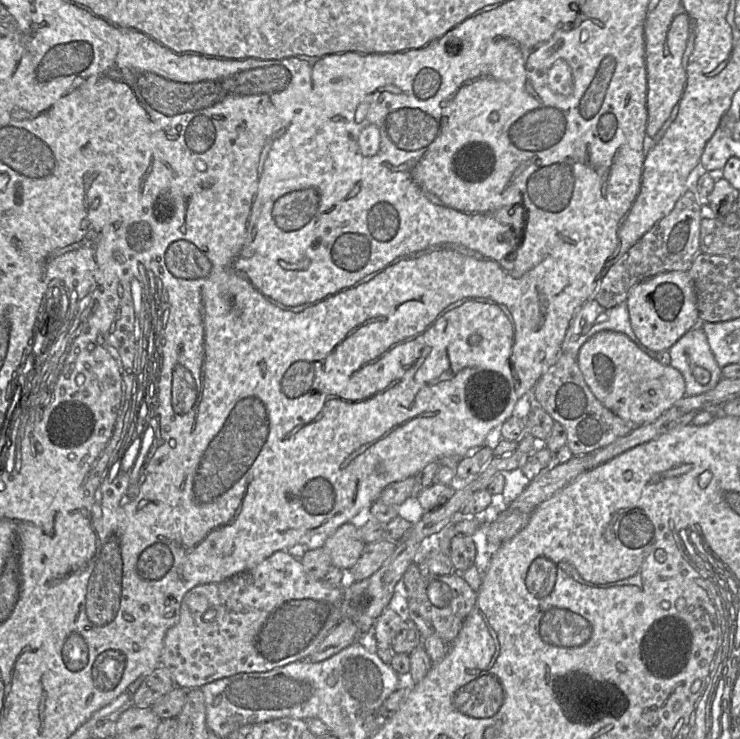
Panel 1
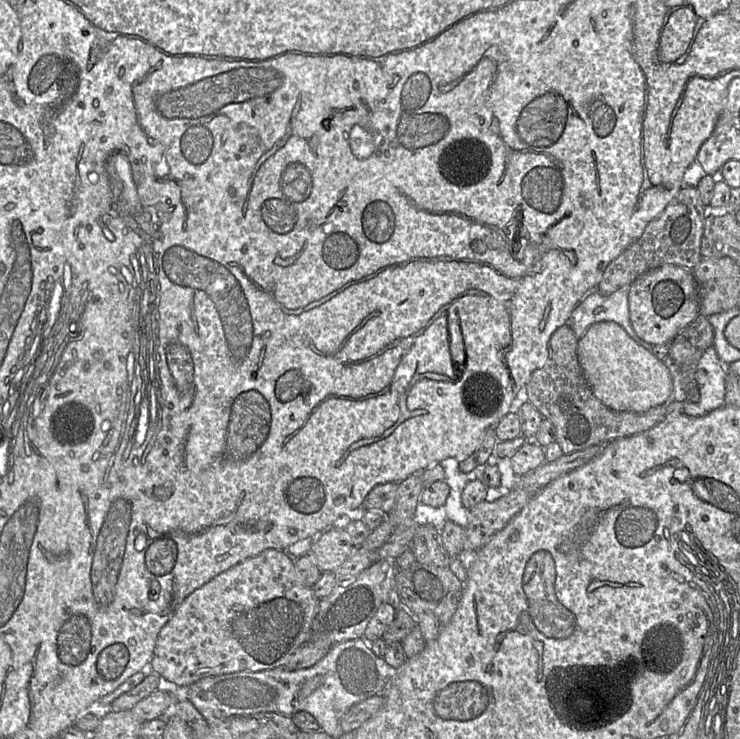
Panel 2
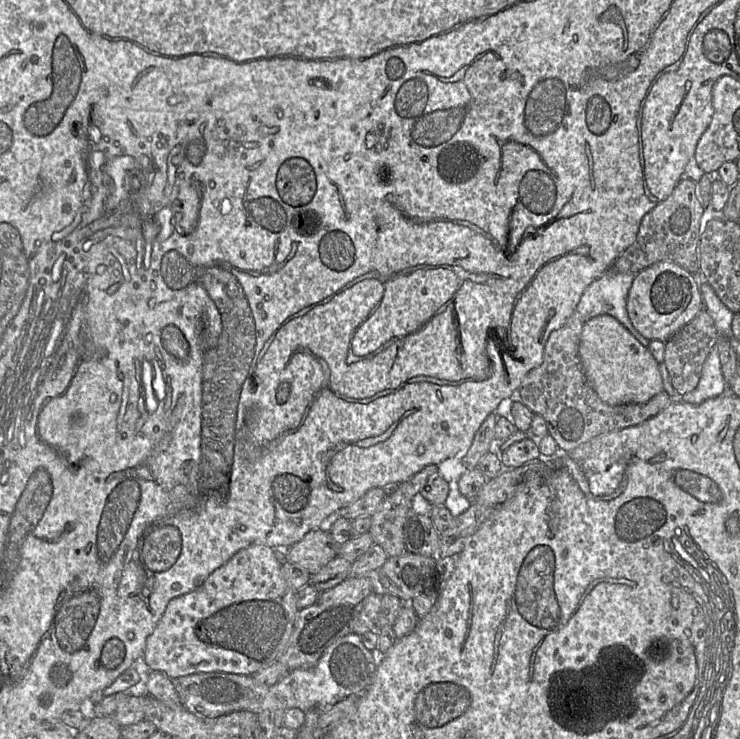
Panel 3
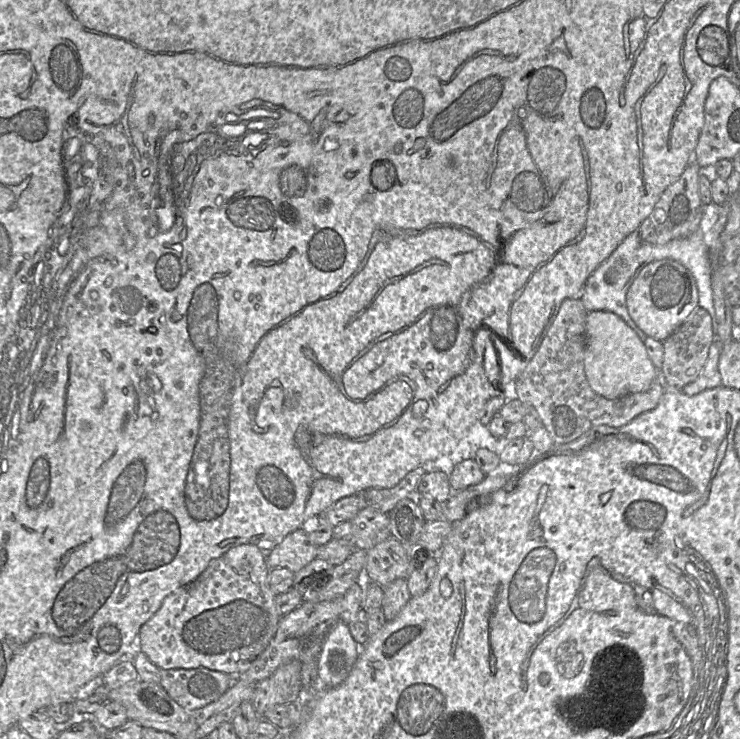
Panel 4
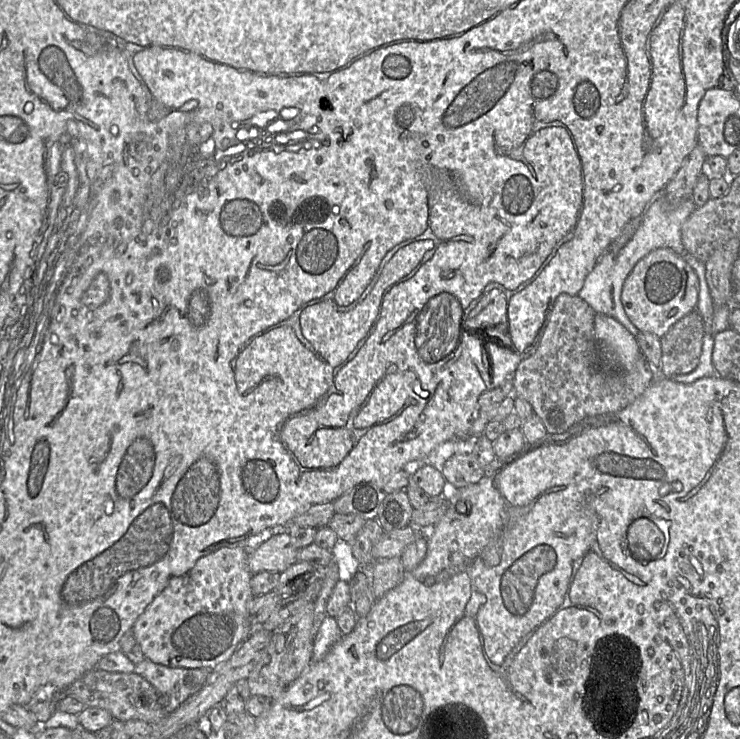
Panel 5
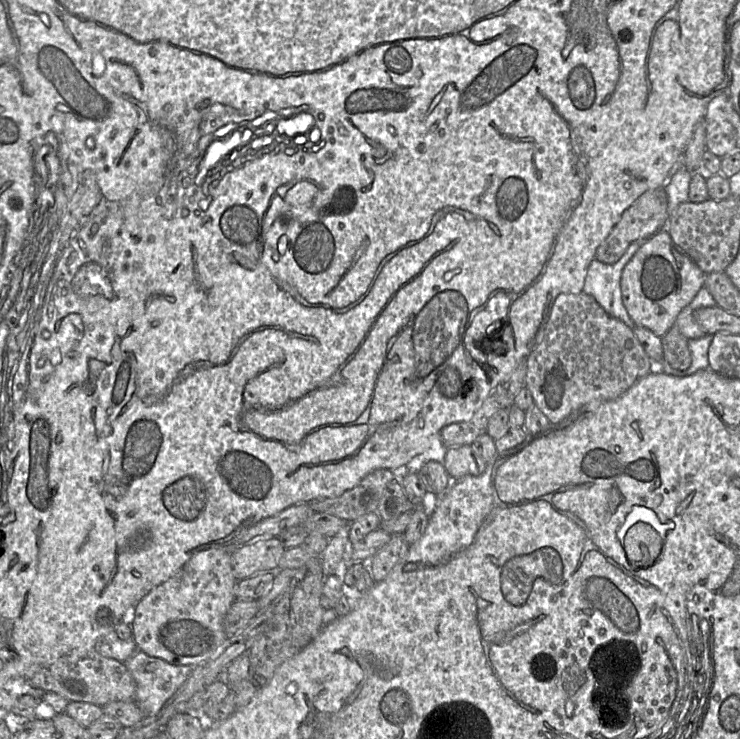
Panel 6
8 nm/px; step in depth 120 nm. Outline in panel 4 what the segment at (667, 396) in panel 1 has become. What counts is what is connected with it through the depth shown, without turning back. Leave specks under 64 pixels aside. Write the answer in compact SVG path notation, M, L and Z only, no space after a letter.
M597 310L588 312L586 318L584 371L587 381L594 392L607 399L618 399L628 394L648 390L657 378L658 369L650 360L643 341L623 319L611 311Z

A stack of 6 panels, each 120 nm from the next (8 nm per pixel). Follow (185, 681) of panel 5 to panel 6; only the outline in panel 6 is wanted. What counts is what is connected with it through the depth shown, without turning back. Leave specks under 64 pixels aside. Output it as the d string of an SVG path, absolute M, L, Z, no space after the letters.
M139 650L123 662L123 665L135 681L134 703L144 717L157 715L193 669L192 666L171 665Z

